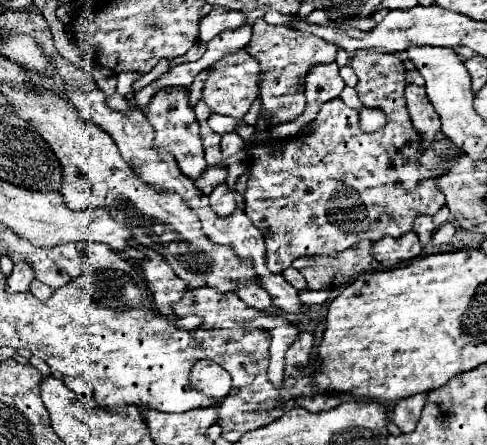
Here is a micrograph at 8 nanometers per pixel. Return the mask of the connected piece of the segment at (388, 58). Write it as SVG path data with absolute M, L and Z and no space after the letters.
M368 50L367 52L358 52L352 62L350 62L352 70L356 72L358 77L357 85L355 89L359 96L360 102L364 108L378 108L386 114L386 128L378 130L378 132L362 132L360 130L359 112L354 108L348 108L346 104L342 104L340 98L335 98L324 104L324 108L321 109L318 118L314 120L314 132L310 132L308 136L296 136L296 138L288 138L288 140L282 140L280 144L274 146L274 150L268 152L268 146L260 146L260 148L248 148L248 154L254 156L254 160L250 160L248 164L248 170L250 170L250 180L248 180L248 188L246 188L246 194L244 194L244 210L246 214L250 216L250 220L256 224L256 228L260 228L260 232L264 232L264 240L266 240L266 264L268 264L268 270L270 272L276 272L276 274L282 274L284 268L292 266L292 262L300 256L336 256L340 254L342 250L350 248L352 244L360 242L360 240L378 240L380 236L404 236L412 230L412 220L420 214L428 214L428 216L434 216L442 206L444 206L444 194L438 190L436 186L436 172L429 171L420 166L420 152L422 152L422 136L412 128L412 120L408 116L408 110L406 110L406 98L404 98L404 88L406 88L405 80L405 67L403 62L395 56L395 54L381 53L374 50Z

